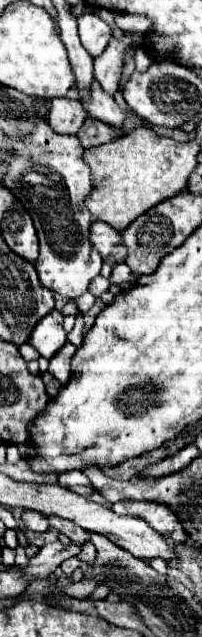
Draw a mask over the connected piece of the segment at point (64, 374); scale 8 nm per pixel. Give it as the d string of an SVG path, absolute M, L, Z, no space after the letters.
M68 343L68 345L64 345L64 347L60 349L60 353L56 353L56 355L50 359L50 369L48 369L48 371L60 381L60 385L66 385L66 383L70 381L70 377L72 377L70 359L74 357L76 349L78 349L78 347L74 347L72 343Z

